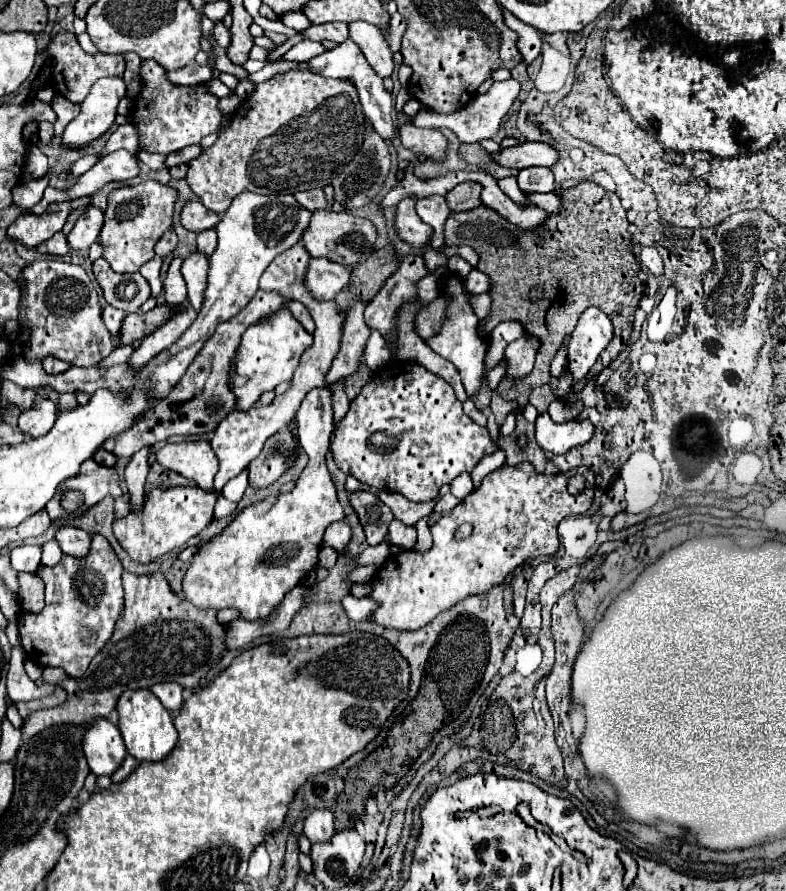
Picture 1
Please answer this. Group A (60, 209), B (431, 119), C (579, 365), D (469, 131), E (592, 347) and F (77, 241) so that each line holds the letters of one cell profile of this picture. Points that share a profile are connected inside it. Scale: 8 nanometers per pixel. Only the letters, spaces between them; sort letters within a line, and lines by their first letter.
A
B D
C E
F

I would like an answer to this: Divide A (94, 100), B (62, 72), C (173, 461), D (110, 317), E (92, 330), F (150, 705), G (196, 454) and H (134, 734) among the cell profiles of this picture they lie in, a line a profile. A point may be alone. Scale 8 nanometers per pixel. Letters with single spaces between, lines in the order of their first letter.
A
B
C G
D
E
F H

